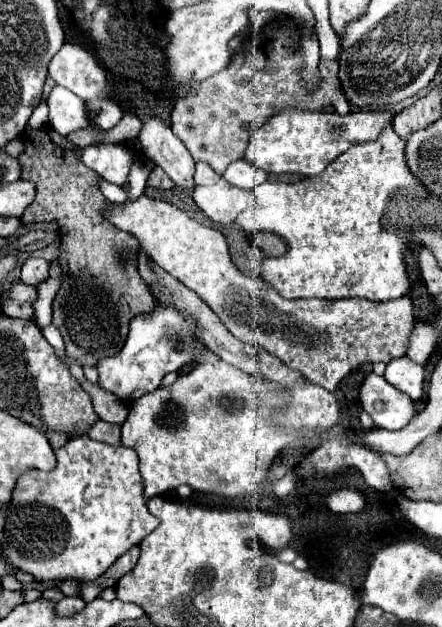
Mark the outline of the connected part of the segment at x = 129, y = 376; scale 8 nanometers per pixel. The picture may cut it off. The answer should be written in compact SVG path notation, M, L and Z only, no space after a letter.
M156 303L152 313L138 315L130 323L130 333L122 351L98 363L100 387L114 393L120 401L132 403L144 393L158 389L166 373L180 371L184 365L194 363L194 357L196 357L194 347L198 341L200 339L196 337L192 329L192 321L188 317L180 315L176 307L170 307L170 305L164 307Z

